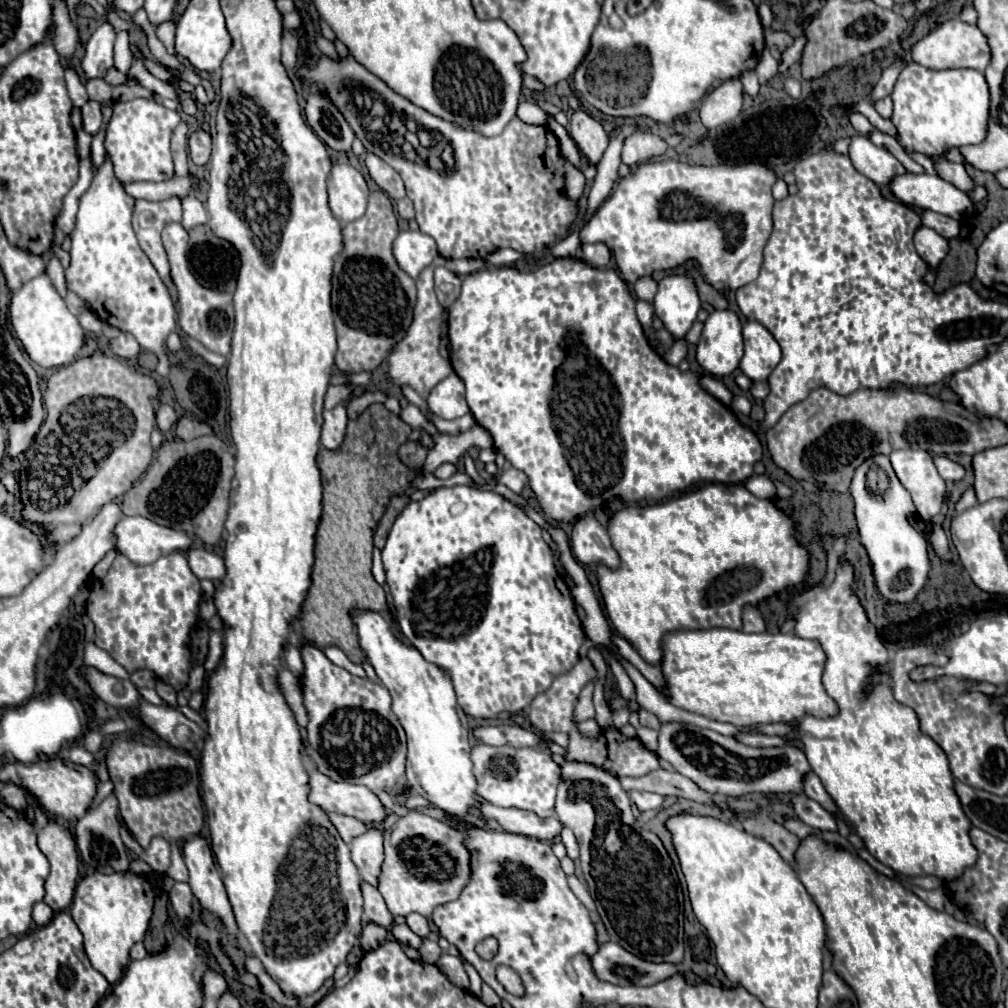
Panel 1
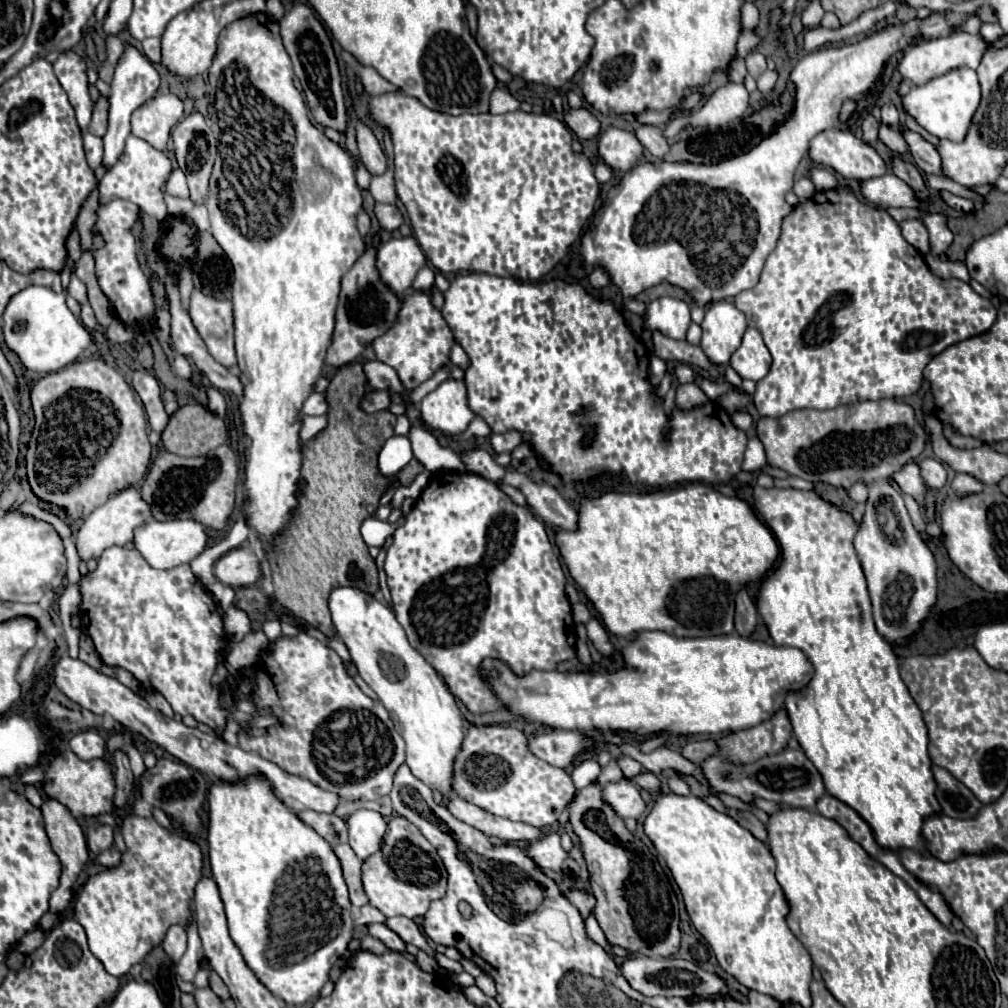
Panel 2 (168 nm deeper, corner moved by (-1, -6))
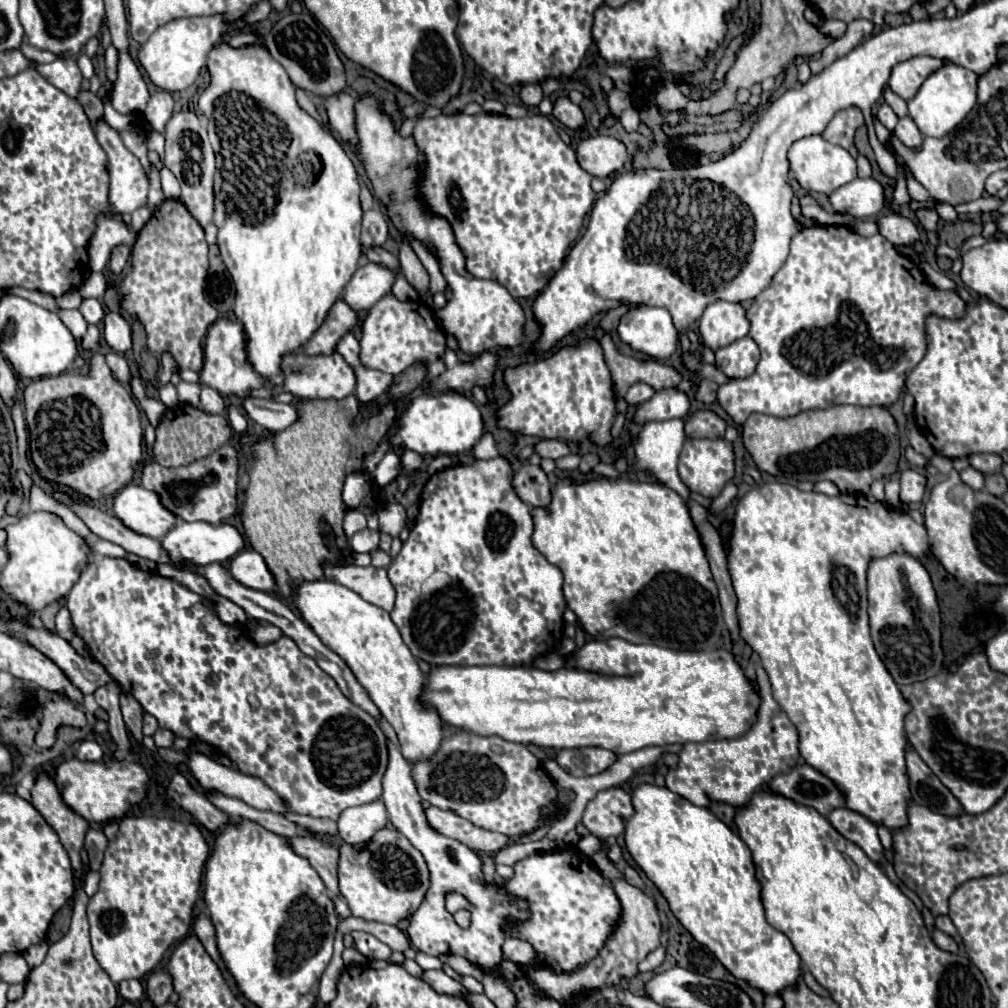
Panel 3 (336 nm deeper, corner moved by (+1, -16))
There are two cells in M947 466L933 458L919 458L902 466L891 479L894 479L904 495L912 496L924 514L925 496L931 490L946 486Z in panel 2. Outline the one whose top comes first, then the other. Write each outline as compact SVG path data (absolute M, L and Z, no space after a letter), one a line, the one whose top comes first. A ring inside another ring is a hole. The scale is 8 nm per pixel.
M927 457L919 458L917 463L922 482L925 482L929 490L938 490L946 486L948 472L947 466L945 466L942 461Z
M912 461L902 466L891 477L898 484L904 495L912 496L920 505L920 511L924 514L925 496L929 491L925 482L922 482L920 471L918 470L917 461Z

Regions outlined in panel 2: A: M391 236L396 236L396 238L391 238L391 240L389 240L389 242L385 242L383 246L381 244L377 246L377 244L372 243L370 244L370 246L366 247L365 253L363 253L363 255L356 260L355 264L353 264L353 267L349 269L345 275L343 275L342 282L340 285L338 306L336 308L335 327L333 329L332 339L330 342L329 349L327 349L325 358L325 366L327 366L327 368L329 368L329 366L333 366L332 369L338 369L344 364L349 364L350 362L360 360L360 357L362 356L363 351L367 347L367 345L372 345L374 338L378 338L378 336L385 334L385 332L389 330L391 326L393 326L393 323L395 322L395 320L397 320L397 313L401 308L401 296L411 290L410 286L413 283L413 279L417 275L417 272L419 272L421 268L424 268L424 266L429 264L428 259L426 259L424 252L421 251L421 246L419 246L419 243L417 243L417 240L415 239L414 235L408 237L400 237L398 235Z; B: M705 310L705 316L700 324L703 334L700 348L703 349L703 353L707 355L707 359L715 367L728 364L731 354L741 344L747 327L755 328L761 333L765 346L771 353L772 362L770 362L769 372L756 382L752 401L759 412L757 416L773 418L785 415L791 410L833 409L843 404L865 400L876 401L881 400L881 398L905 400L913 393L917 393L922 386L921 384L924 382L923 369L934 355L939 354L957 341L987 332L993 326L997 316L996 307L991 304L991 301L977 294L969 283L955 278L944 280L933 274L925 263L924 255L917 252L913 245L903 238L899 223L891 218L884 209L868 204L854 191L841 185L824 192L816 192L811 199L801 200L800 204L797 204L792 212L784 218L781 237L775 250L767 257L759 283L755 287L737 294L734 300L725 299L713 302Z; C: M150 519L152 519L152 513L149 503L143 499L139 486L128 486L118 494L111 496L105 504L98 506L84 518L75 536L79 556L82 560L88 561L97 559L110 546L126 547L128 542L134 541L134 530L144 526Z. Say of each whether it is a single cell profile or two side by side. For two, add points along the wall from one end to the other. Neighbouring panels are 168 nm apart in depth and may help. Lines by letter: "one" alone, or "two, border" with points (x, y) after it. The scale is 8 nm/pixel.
A: two, border (378, 246), (374, 259), (377, 277), (400, 296)
B: two, border (733, 300), (734, 305), (744, 315), (748, 326)
C: one

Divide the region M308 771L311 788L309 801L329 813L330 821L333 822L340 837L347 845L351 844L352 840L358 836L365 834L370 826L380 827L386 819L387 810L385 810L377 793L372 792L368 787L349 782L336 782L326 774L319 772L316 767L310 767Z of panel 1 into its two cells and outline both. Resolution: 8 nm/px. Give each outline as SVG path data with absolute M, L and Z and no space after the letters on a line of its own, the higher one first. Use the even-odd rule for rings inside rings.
M310 767L308 771L311 788L309 801L312 801L312 804L317 804L327 813L357 818L370 826L380 827L386 819L387 810L377 793L368 787L349 782L336 782L319 772L316 767Z
M329 813L330 821L333 822L338 830L342 840L349 845L352 840L358 836L365 834L369 830L370 825L360 822L357 818L351 818L350 816L343 816L337 813Z

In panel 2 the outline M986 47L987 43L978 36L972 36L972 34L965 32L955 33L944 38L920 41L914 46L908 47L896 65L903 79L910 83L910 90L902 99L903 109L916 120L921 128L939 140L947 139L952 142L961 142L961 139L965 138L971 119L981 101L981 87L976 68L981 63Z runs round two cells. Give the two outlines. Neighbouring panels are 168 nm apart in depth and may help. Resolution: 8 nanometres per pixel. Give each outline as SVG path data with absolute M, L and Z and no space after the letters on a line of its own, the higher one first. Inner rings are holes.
M965 32L935 40L920 41L904 51L903 57L899 60L896 68L910 85L923 85L954 68L965 66L976 70L981 63L983 54L985 54L986 47L987 43L984 42L984 39Z
M963 66L949 70L926 84L910 85L909 92L902 99L902 106L906 113L909 113L929 134L933 134L939 140L961 142L979 106L981 96L976 70Z

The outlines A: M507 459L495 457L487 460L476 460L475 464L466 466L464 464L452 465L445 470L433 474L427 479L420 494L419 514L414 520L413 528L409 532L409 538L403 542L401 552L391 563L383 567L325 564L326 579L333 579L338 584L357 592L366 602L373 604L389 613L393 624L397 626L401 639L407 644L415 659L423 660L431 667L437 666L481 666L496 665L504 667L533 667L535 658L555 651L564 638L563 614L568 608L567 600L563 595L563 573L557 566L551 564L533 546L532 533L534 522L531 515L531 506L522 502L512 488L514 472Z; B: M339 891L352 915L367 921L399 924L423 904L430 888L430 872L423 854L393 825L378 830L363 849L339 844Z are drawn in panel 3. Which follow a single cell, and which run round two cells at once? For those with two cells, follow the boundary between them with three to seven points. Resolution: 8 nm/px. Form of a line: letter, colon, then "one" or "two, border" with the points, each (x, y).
A: two, border (386, 566), (386, 575), (395, 592), (395, 599), (390, 612)
B: one

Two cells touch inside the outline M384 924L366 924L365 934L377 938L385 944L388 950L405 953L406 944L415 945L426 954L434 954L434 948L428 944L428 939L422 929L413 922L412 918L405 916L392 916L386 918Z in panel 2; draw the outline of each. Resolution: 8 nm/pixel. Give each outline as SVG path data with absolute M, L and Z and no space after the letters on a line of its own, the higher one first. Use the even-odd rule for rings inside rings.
M392 916L386 918L384 924L387 928L393 930L394 934L397 934L401 938L402 942L406 944L415 945L420 950L426 952L426 954L434 954L434 948L431 948L428 944L428 939L422 929L413 922L412 918L405 916Z
M366 924L364 932L372 938L377 938L377 940L383 942L388 950L401 953L406 952L406 943L402 942L401 938L397 934L394 934L393 930L387 928L385 924Z

